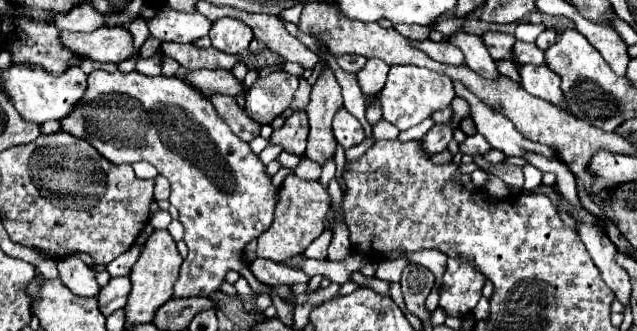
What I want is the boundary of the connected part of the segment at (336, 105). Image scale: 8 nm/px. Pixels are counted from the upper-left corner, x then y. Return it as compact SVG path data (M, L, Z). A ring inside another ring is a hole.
M320 58L326 66L318 76L316 84L310 92L310 102L306 106L306 114L310 120L310 134L306 146L306 158L324 164L330 156L334 156L336 140L332 134L332 118L342 108L342 94L340 84L336 82L334 70L330 68L328 60Z

